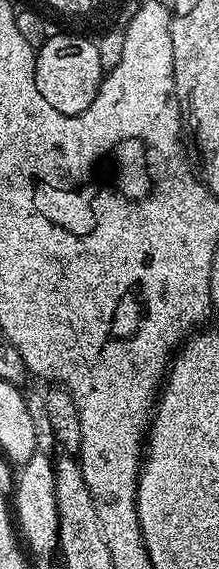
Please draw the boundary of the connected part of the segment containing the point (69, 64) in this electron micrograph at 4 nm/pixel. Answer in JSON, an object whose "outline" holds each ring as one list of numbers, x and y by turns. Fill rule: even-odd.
{"outline":[[54,32,36,50,35,56,35,87,39,87,39,95,43,95,55,111,63,115,79,115,91,107,103,76,96,40,88,41,77,33]]}

